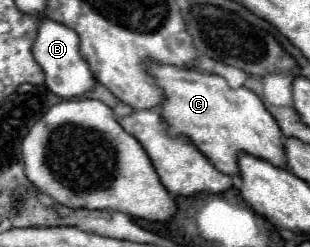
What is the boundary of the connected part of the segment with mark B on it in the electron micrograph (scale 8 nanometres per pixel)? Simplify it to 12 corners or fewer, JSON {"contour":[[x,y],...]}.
{"contour":[[42,20],[34,58],[46,88],[76,98],[96,86],[72,28]]}

